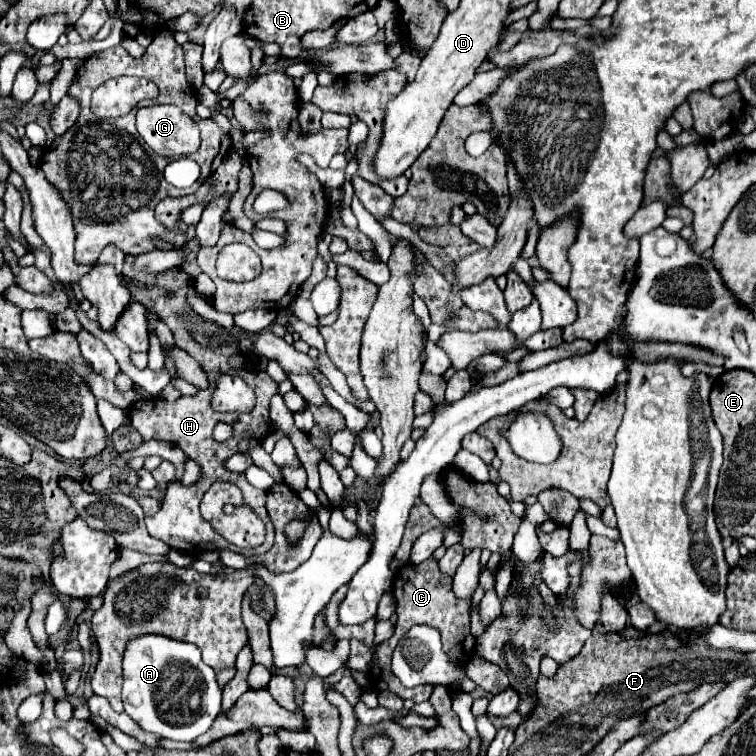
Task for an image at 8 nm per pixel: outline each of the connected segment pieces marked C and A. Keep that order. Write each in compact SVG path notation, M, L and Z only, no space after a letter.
M435 558L425 560L423 564L405 564L397 570L395 574L395 582L393 582L393 596L395 596L395 612L397 612L397 624L395 624L395 632L389 640L381 642L375 650L375 666L371 668L371 678L377 678L377 666L381 666L381 680L385 680L387 688L391 692L395 692L399 698L411 698L415 702L425 702L429 700L431 692L435 686L419 686L419 688L403 688L403 684L399 684L399 680L395 680L395 676L391 674L389 666L387 666L387 658L391 656L389 650L393 650L399 642L399 638L413 626L413 624L429 624L433 628L437 628L441 632L441 642L445 652L451 656L451 660L459 662L467 662L473 654L475 648L475 638L469 634L469 608L471 608L471 598L457 598L451 590L451 582L453 578L441 574L439 564Z
M147 634L129 640L123 652L123 704L125 712L145 732L153 732L169 740L195 740L211 728L215 716L221 712L221 688L215 680L215 672L201 660L201 652L195 644Z

